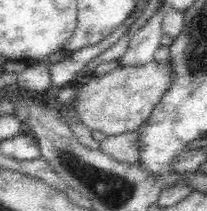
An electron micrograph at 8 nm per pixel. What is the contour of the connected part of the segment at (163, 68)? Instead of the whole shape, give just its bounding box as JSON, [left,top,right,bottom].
[72,60,172,137]

